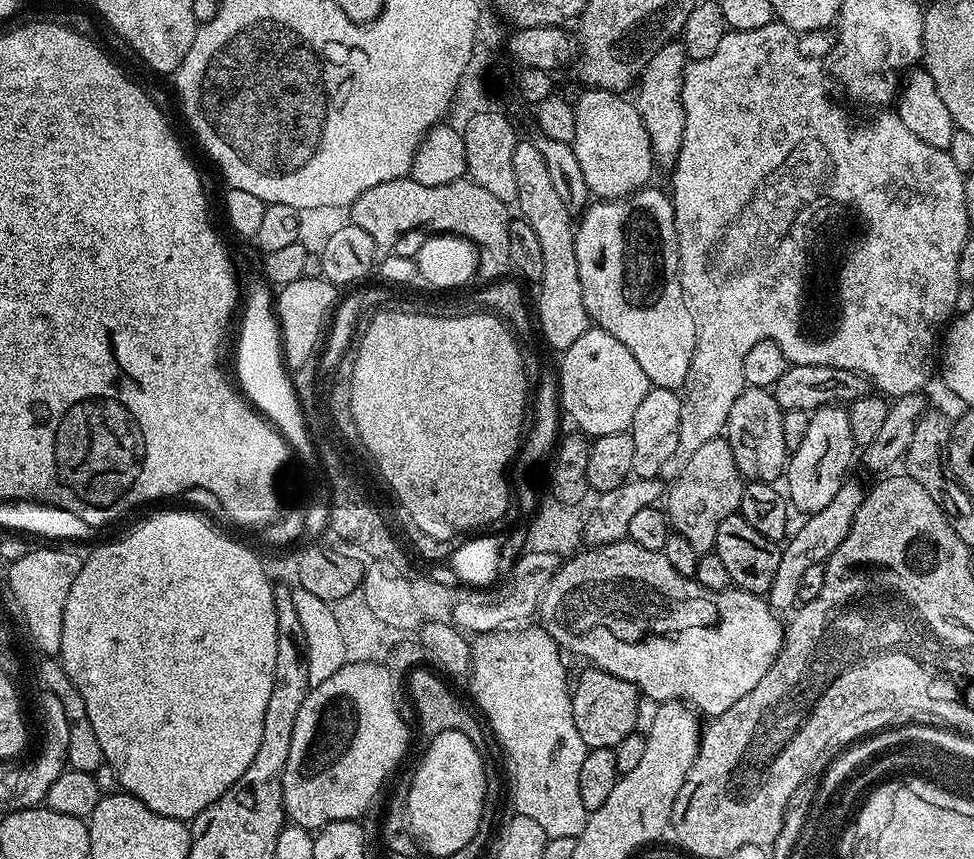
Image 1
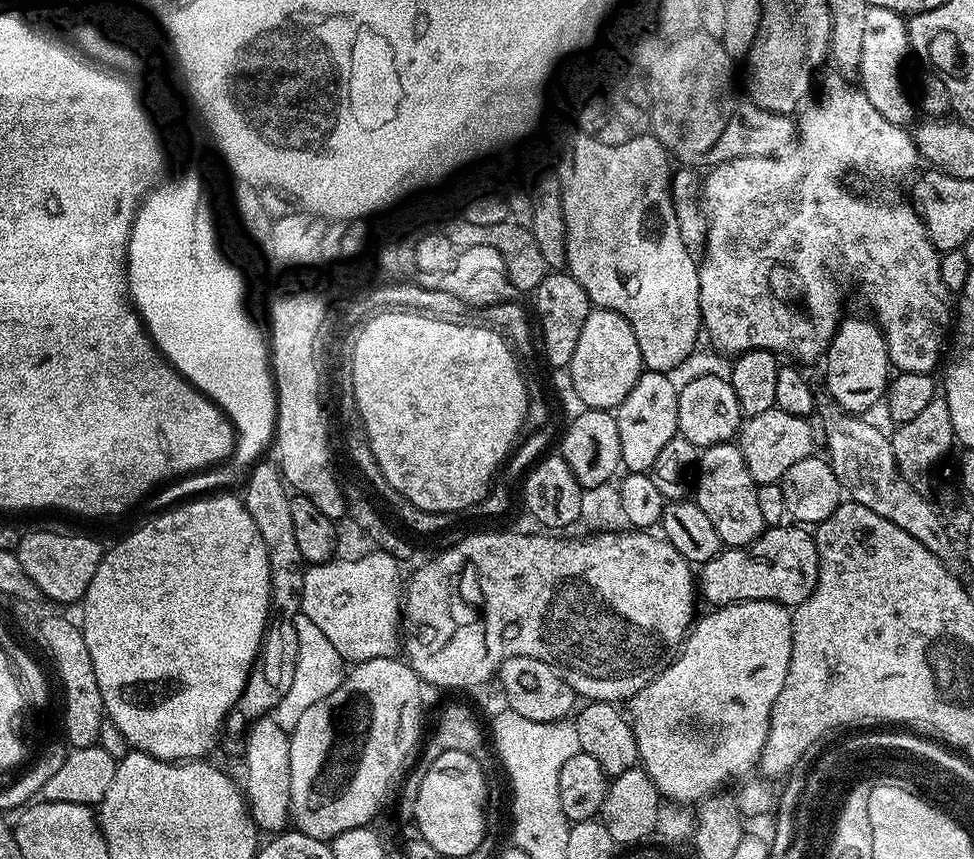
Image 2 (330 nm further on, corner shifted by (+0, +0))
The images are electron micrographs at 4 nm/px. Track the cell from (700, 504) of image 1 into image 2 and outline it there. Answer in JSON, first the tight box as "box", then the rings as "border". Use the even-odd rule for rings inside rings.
{"box":[738,407,816,485],"border":[[[778,407],[766,410],[757,416],[747,417],[743,421],[743,427],[738,433],[738,443],[756,485],[777,483],[786,474],[786,470],[790,470],[790,466],[794,466],[794,462],[802,462],[807,456],[813,455],[815,448],[812,447],[815,446],[816,440],[812,437],[812,428],[808,423],[809,421],[805,417],[786,414],[786,410]]]}

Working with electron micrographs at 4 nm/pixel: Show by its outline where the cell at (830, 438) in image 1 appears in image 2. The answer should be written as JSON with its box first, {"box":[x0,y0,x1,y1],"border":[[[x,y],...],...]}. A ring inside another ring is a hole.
{"box":[826,315,893,414],"border":[[[845,315],[832,336],[832,343],[828,345],[827,360],[828,388],[826,392],[837,404],[844,407],[844,411],[853,414],[868,414],[879,400],[881,403],[885,399],[890,383],[888,372],[893,371],[892,359],[888,357],[884,331],[875,319],[863,320],[860,316]]]}

